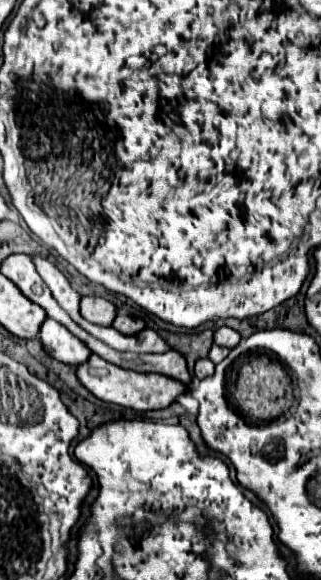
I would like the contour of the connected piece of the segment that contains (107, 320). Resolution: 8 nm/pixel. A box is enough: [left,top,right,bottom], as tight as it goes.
[81,296,117,326]

